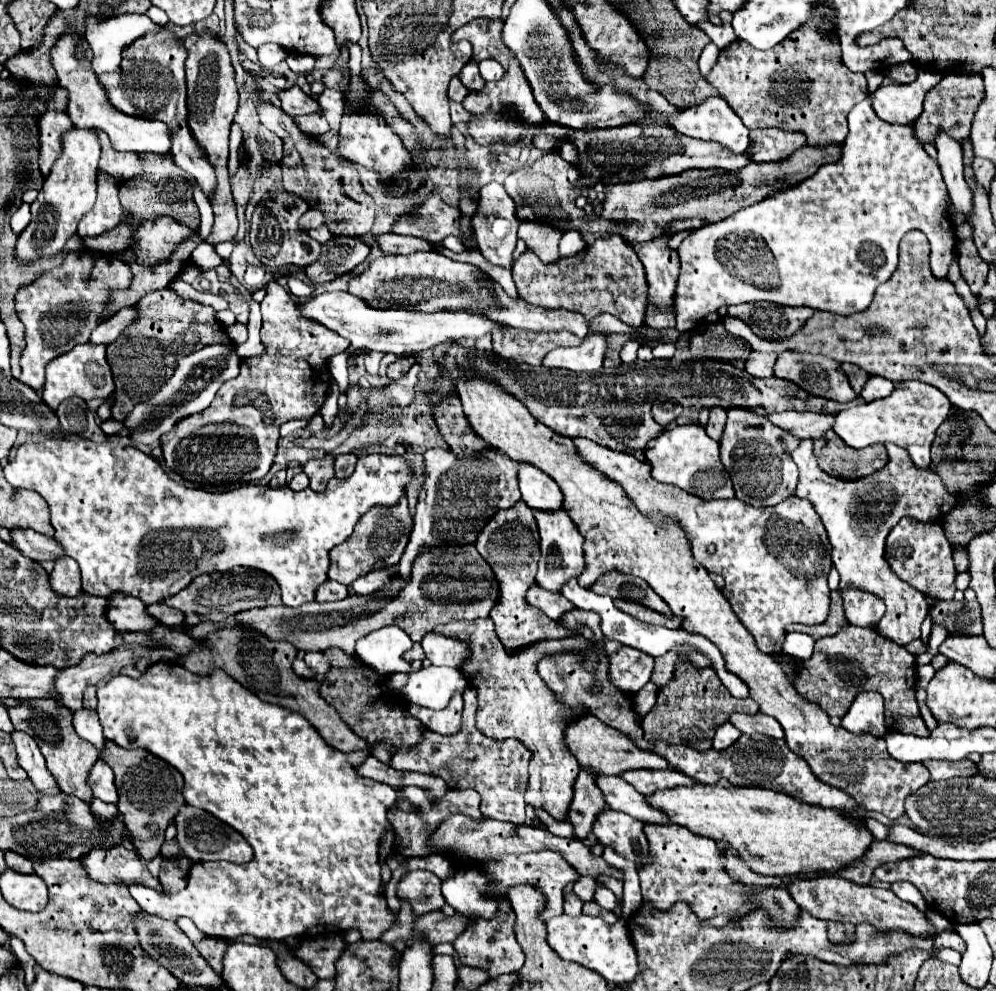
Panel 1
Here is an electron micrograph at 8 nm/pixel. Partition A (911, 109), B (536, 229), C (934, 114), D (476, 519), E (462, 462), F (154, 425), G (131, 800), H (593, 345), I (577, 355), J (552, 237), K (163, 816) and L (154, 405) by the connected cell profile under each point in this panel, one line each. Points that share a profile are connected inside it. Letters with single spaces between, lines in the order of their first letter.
A
B J
C
D E
F L
G K
H I

